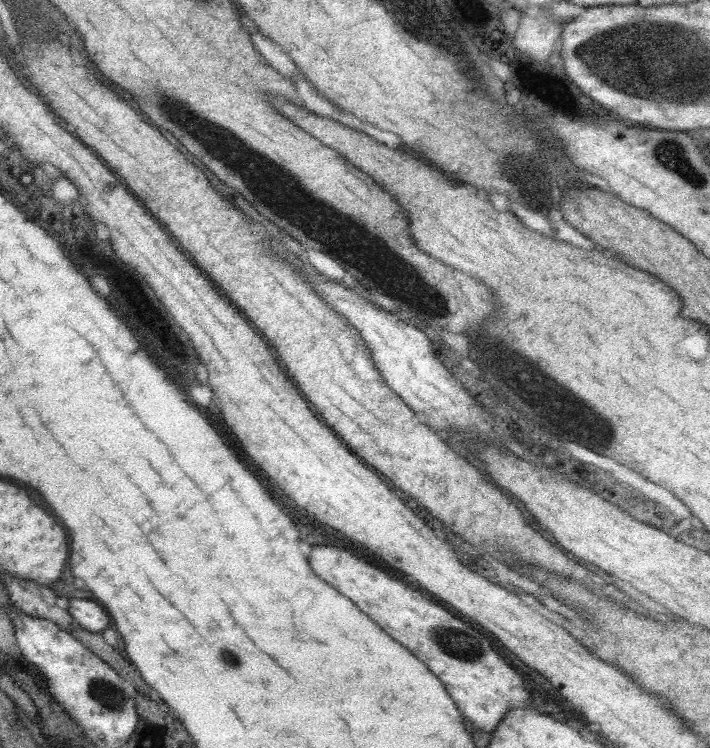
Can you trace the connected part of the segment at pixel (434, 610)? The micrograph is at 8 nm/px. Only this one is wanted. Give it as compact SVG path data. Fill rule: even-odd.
M311 546L309 566L315 576L333 586L339 594L349 598L363 614L367 614L383 632L407 648L417 660L445 686L445 692L461 712L463 720L483 732L491 732L503 714L513 708L529 709L529 696L519 674L515 674L489 646L477 630L453 617L445 608L408 588L405 582L391 580L381 570L363 564L349 552L333 546Z

